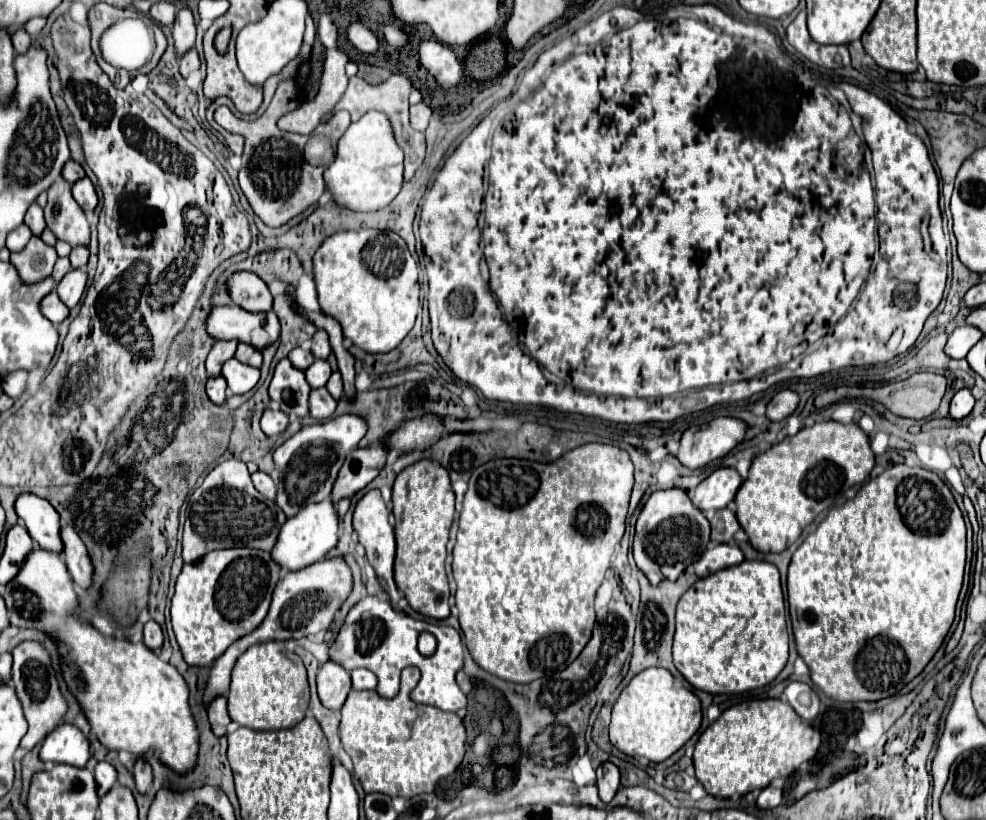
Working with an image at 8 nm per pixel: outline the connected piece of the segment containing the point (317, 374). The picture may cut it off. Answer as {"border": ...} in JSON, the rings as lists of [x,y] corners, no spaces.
{"border":[[[315,360],[305,370],[305,376],[307,376],[307,382],[309,382],[311,388],[323,388],[325,382],[329,380],[329,376],[331,376],[331,368],[329,368],[327,360]]]}

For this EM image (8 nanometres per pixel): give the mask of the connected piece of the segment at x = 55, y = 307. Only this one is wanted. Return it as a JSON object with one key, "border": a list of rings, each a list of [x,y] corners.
{"border":[[[53,292],[53,294],[49,294],[49,296],[45,298],[45,302],[41,302],[41,312],[43,312],[47,318],[51,318],[51,322],[59,324],[59,322],[63,322],[63,320],[69,316],[71,310],[69,310],[67,304],[61,302],[61,298],[57,296],[57,292]]]}

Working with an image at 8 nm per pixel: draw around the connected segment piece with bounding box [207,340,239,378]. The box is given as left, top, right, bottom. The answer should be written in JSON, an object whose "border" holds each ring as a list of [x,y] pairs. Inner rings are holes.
{"border":[[[219,340],[215,342],[215,346],[211,348],[209,356],[207,356],[207,376],[209,378],[217,378],[221,374],[221,366],[233,358],[235,348],[237,348],[237,340]]]}

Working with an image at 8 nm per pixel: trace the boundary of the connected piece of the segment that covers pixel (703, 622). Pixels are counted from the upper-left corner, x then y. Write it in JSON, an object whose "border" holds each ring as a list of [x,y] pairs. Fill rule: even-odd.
{"border":[[[745,560],[697,580],[677,604],[673,662],[683,678],[709,694],[739,694],[777,678],[789,656],[783,590],[775,564]]]}

